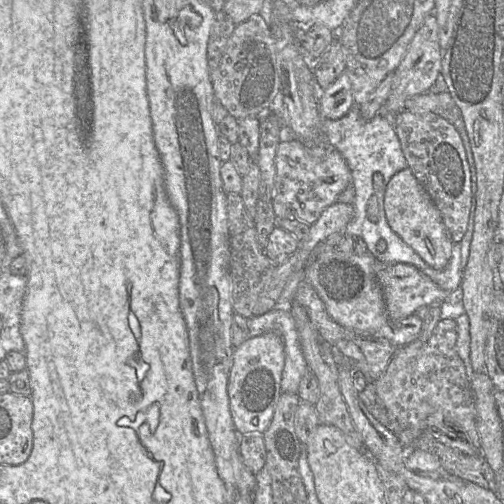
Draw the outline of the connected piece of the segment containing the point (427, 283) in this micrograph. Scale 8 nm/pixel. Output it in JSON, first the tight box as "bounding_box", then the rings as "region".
{"bounding_box":[377,264,451,319],"region":[[[388,264],[377,273],[377,280],[391,319],[410,316],[422,306],[440,305],[451,295],[410,264]]]}

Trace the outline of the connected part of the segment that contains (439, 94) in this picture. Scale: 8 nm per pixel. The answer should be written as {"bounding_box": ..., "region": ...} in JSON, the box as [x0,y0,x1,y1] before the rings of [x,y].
{"bounding_box":[404,90,460,122],"region":[[[447,90],[429,91],[409,97],[404,102],[404,110],[415,113],[434,113],[449,122],[460,119],[460,111]]]}

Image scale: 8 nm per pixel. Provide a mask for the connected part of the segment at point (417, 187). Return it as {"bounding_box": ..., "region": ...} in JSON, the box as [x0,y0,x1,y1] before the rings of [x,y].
{"bounding_box":[384,167,454,269],"region":[[[408,167],[393,175],[385,188],[384,210],[390,228],[432,268],[442,269],[450,260],[454,242],[445,227],[442,216],[429,194]]]}

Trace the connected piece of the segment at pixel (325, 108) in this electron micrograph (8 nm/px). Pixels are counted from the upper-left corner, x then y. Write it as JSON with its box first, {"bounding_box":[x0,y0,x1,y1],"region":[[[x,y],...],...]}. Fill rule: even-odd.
{"bounding_box":[318,71,353,120],"region":[[[344,71],[329,87],[318,95],[319,111],[323,119],[337,120],[353,106],[352,87]]]}

